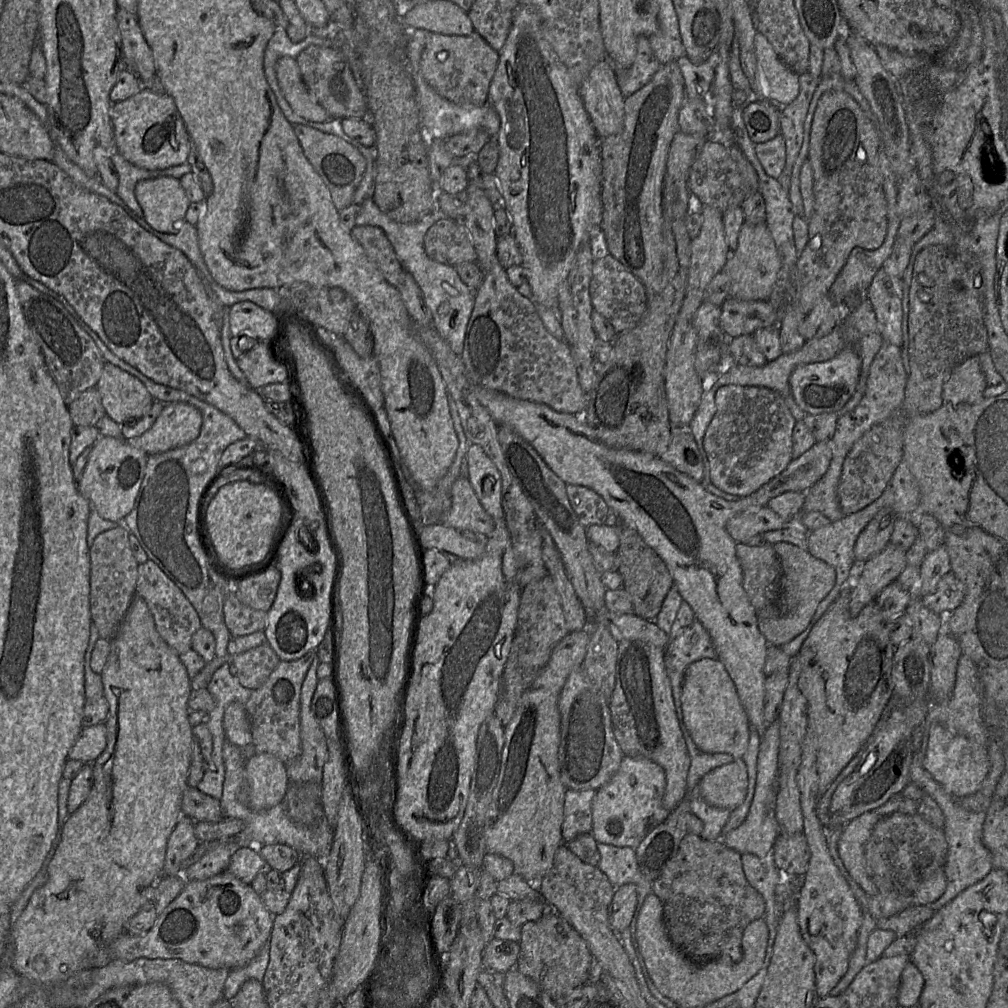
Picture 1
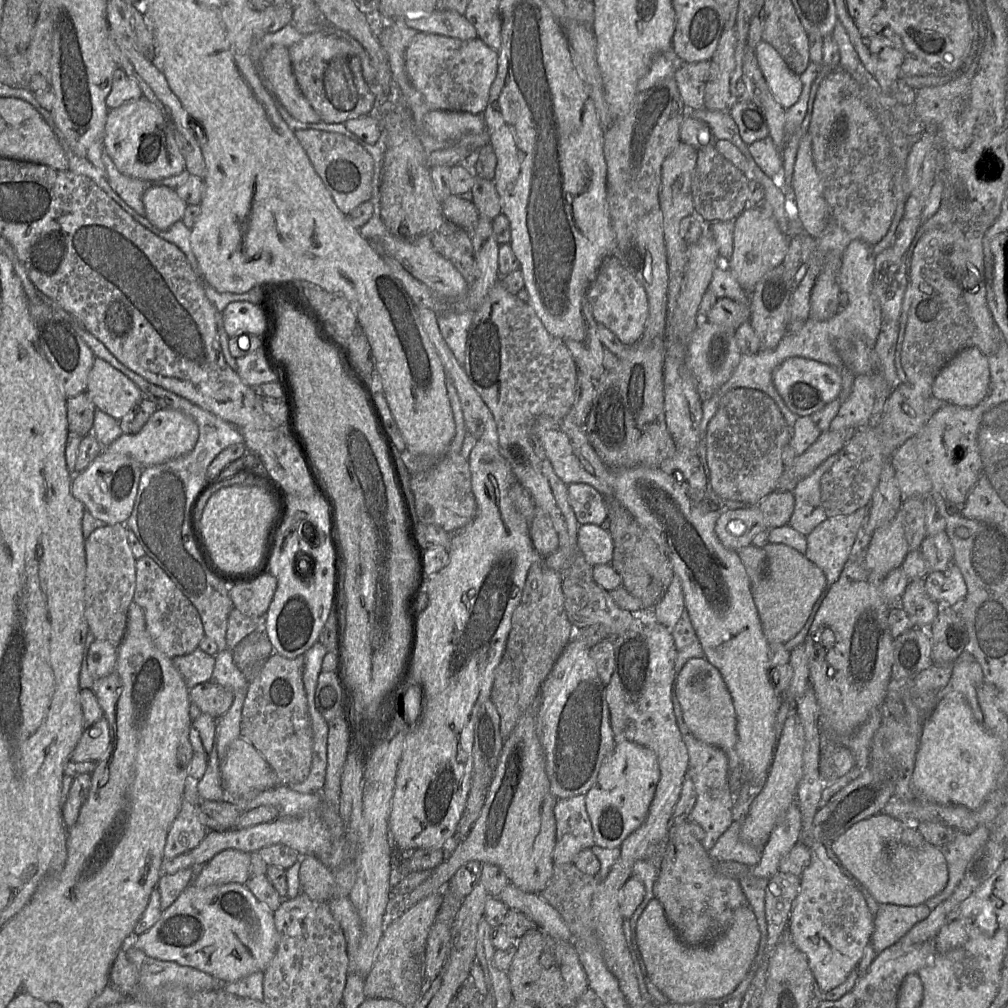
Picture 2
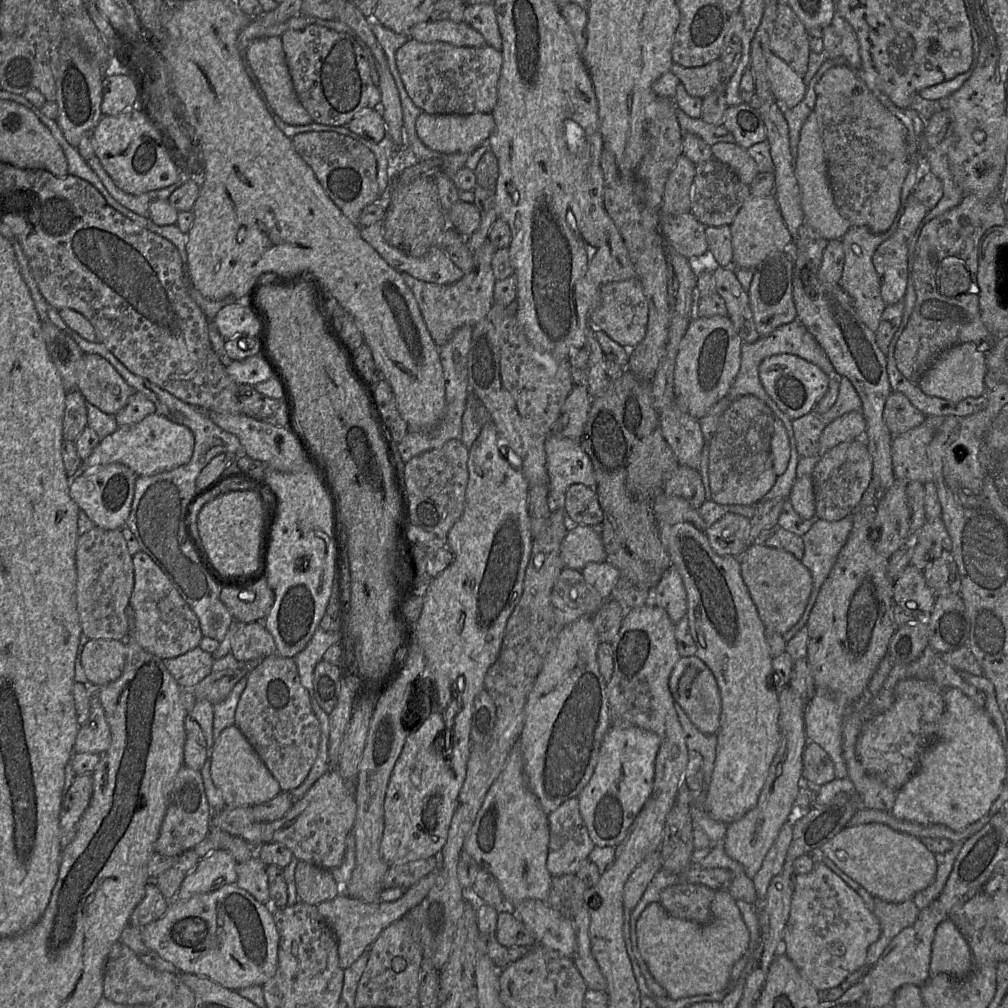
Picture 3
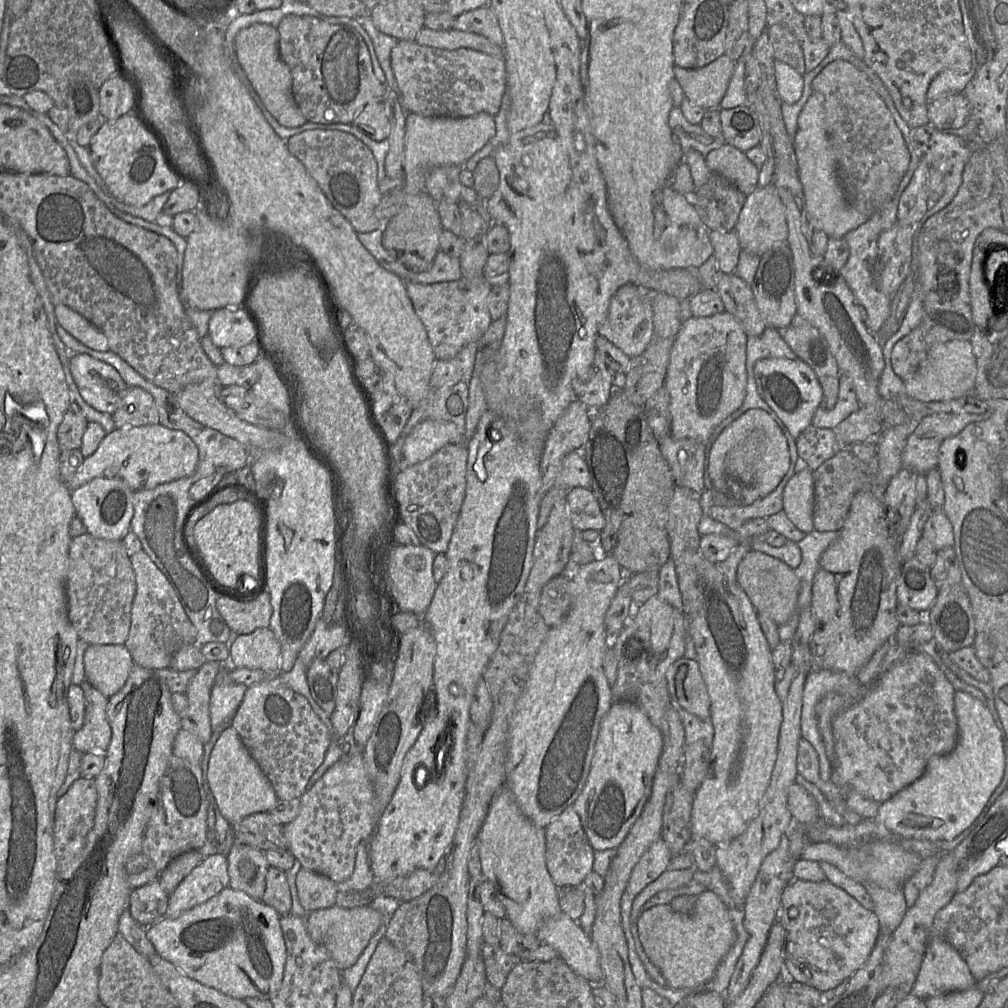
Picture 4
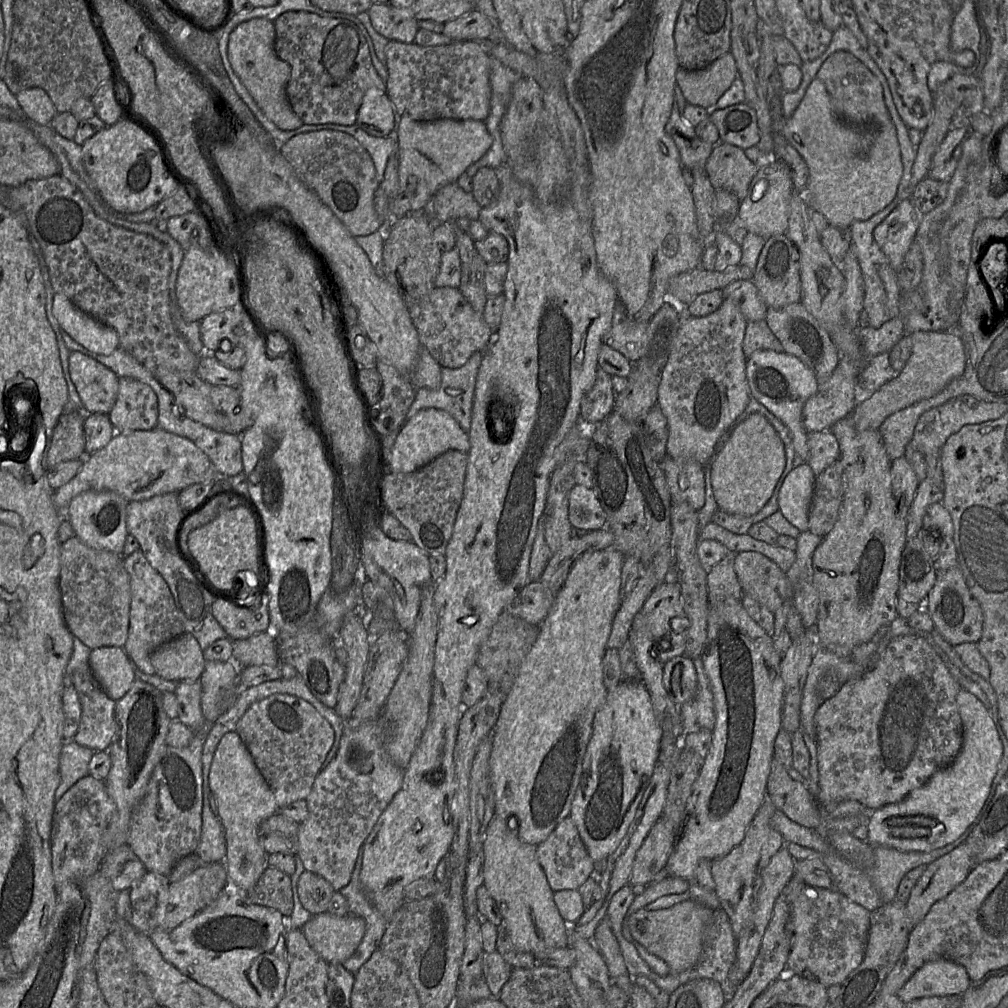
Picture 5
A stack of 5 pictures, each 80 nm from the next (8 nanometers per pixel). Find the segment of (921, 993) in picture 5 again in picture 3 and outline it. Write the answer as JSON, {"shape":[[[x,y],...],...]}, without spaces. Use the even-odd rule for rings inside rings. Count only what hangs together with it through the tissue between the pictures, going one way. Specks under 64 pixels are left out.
{"shape":[[[945,919],[935,931],[930,976],[947,974],[960,979],[973,969],[974,961],[966,939],[950,919]]]}

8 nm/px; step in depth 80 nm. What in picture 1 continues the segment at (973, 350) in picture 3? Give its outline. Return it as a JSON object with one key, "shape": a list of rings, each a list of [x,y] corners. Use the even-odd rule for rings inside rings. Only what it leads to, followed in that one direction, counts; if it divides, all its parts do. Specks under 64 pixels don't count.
{"shape":[[[978,355],[964,360],[953,369],[943,385],[943,400],[951,404],[974,404],[982,401],[986,379]]]}

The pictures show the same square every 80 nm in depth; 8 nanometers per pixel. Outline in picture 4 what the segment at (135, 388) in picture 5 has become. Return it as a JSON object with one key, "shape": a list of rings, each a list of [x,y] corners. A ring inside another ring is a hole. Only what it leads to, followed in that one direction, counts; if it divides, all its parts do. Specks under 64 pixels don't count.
{"shape":[[[132,386],[120,406],[112,414],[115,428],[159,424],[159,413],[152,395],[143,388]]]}

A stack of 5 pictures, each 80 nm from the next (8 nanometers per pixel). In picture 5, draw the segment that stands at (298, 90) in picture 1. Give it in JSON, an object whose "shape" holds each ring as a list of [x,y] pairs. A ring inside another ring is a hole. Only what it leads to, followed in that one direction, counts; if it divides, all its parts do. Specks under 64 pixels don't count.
{"shape":[[[257,17],[238,24],[228,40],[228,59],[243,85],[265,116],[279,129],[294,130],[303,125],[293,112],[286,94],[290,66],[275,53],[275,27],[271,20]]]}

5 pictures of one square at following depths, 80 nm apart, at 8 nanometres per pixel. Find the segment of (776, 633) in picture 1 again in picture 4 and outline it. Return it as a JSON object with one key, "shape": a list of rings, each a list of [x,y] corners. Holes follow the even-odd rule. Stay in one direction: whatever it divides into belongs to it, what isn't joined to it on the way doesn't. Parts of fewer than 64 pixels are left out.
{"shape":[[[750,549],[737,567],[737,583],[756,611],[772,619],[778,626],[786,624],[797,612],[800,581],[794,569],[778,558]]]}

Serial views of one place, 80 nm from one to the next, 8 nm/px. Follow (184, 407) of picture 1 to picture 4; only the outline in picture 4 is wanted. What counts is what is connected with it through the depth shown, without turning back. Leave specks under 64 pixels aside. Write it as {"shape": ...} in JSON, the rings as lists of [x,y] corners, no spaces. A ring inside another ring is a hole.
{"shape":[[[161,424],[115,428],[106,434],[96,451],[84,458],[73,476],[64,481],[72,491],[96,477],[118,477],[132,490],[148,490],[192,475],[198,464],[198,448],[183,431]]]}

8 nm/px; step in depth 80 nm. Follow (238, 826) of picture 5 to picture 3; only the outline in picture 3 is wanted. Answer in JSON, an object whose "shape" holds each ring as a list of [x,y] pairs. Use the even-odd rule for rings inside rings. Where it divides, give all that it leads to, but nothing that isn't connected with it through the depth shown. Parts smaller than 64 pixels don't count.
{"shape":[[[235,725],[226,728],[211,748],[211,778],[227,807],[253,807],[281,792],[277,780]],[[258,856],[237,863],[236,885],[251,894],[261,904],[270,906],[267,865]]]}

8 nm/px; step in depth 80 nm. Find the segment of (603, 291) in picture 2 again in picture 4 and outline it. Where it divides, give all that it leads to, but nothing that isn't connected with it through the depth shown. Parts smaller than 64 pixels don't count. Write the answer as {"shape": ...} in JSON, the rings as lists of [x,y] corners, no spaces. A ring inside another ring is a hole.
{"shape":[[[624,285],[611,298],[607,318],[598,330],[598,336],[605,338],[629,358],[642,354],[653,338],[653,311],[650,295],[639,287]]]}

